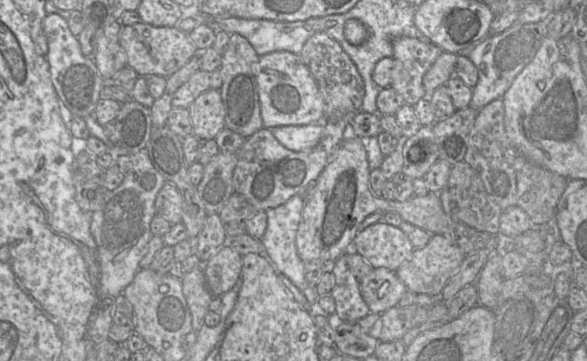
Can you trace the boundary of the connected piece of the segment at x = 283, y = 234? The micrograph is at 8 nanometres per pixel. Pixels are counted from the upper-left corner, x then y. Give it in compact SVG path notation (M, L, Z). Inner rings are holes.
M296 194L284 204L266 210L267 227L261 238L268 256L274 262L276 268L300 290L310 306L318 309L318 298L316 287L309 284L305 278L305 262L300 258L296 248L296 234L305 205L305 195Z

